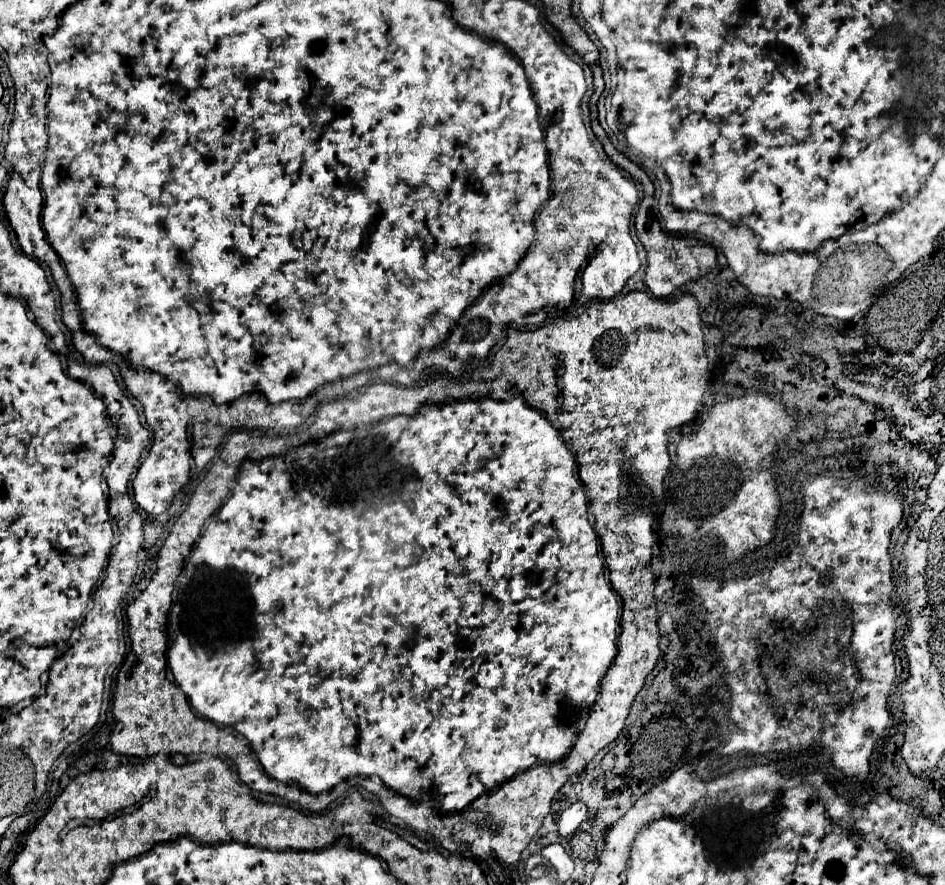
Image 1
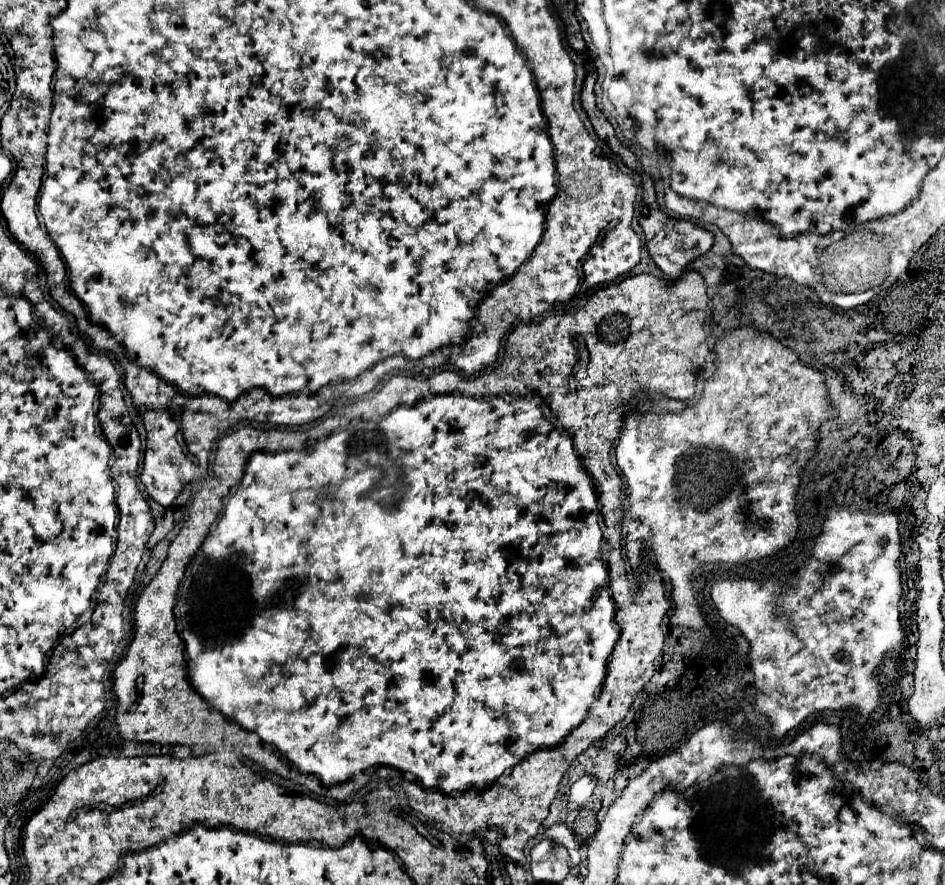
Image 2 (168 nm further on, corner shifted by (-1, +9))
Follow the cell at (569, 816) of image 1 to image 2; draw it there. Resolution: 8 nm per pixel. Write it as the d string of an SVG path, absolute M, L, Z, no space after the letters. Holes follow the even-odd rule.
M592 775L580 777L580 779L572 785L572 789L570 789L570 805L572 805L572 807L584 805L584 803L590 799L594 787L596 787L596 777L592 777Z

